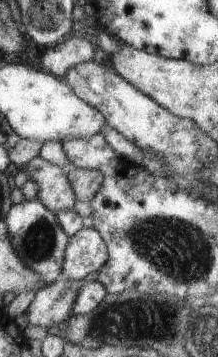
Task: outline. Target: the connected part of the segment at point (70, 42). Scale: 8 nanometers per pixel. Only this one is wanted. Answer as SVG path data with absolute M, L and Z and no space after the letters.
M81 36L67 39L65 43L59 43L54 47L47 48L39 59L39 65L43 72L57 78L63 78L67 69L73 65L97 58L99 50Z

